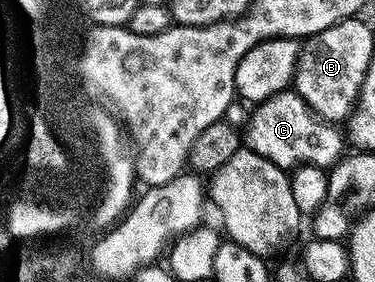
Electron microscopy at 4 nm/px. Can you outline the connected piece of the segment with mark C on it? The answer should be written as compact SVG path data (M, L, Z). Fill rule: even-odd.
M284 90L260 103L261 113L251 122L250 149L284 170L298 166L326 169L344 153L342 131L316 117L313 109L294 90Z

